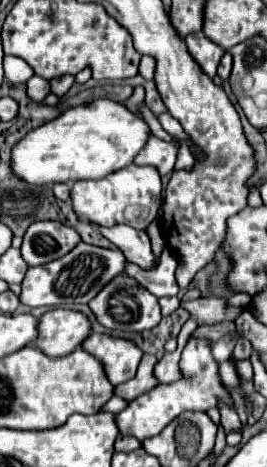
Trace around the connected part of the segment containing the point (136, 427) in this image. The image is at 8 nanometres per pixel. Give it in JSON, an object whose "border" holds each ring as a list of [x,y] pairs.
{"border":[[[192,337],[184,347],[178,365],[180,365],[182,379],[168,385],[156,385],[148,393],[130,401],[124,411],[116,414],[116,424],[122,435],[133,436],[139,441],[144,441],[152,435],[158,435],[170,421],[174,421],[184,411],[208,411],[210,407],[218,409],[218,401],[224,401],[228,407],[234,409],[230,391],[222,385],[218,363],[212,357],[212,341]]]}

